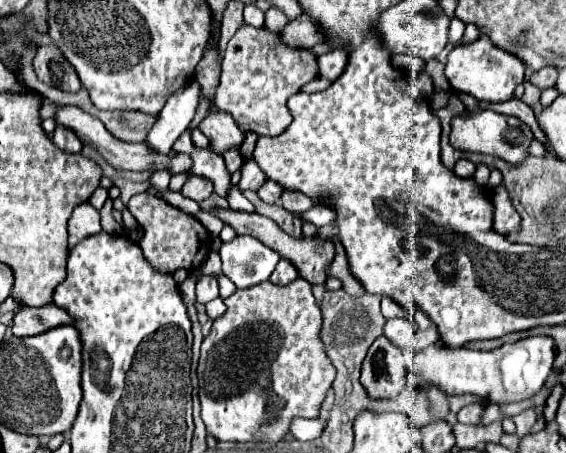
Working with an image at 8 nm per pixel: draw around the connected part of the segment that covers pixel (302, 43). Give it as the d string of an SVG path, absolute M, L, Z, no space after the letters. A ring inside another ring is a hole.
M299 16L283 28L283 32L279 34L279 40L285 46L311 48L311 46L319 44L319 32L315 32L315 24L311 24L311 20L307 20L307 16Z

